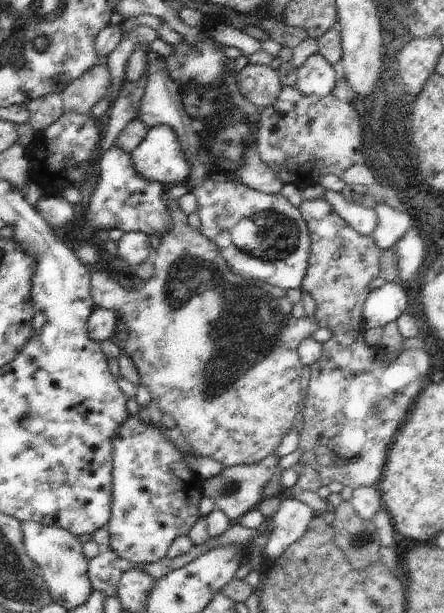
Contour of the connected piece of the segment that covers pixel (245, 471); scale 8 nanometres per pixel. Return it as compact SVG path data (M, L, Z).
M274 450L268 458L264 458L262 462L258 462L254 466L232 466L232 468L224 468L218 476L210 478L208 482L202 482L204 484L202 486L202 496L210 496L216 502L214 508L220 510L228 518L228 522L238 522L248 510L256 508L264 500L262 488L278 472L278 462L280 462L280 456Z

